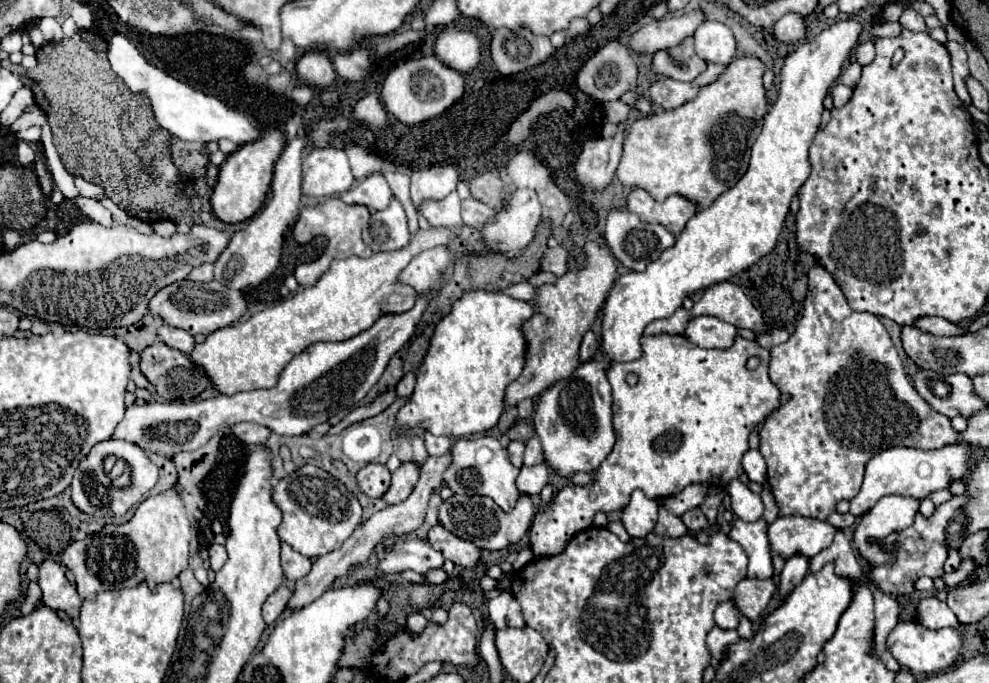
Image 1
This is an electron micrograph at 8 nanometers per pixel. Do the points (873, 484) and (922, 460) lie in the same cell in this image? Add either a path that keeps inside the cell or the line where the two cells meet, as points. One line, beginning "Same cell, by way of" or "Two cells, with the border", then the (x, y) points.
Same cell, by way of (876, 469), (922, 459)

